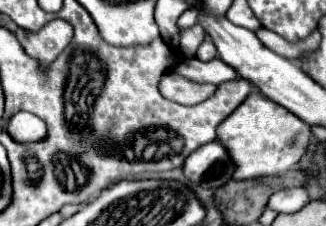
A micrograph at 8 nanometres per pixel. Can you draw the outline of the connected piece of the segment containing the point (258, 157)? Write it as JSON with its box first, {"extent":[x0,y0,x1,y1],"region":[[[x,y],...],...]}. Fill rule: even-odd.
{"extent":[216,93,310,181],"region":[[[252,93],[228,119],[224,119],[224,123],[218,125],[216,135],[218,143],[224,143],[224,149],[236,167],[232,179],[244,181],[292,171],[308,147],[310,127],[268,97]]]}

